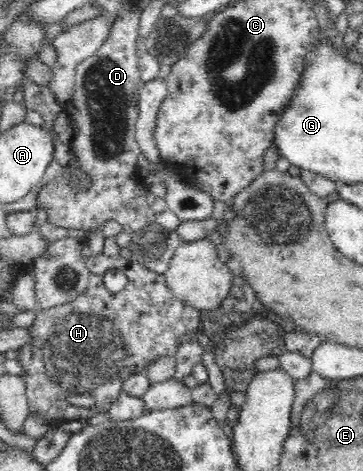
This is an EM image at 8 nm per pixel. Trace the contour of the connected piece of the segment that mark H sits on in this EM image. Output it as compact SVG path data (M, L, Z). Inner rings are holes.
M103 253L91 254L86 262L90 271L87 291L70 303L39 313L37 321L29 327L29 334L33 336L31 343L18 350L17 359L25 369L21 378L27 382L29 413L45 414L53 420L55 426L62 422L87 420L99 413L107 413L122 392L127 376L145 372L147 366L160 357L174 356L181 337L188 331L199 330L199 317L203 313L175 296L163 272L151 270L141 262ZM111 269L121 269L128 279L124 289L117 293L103 284L103 275Z

